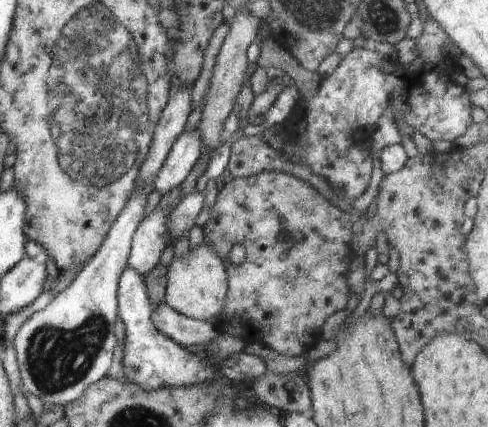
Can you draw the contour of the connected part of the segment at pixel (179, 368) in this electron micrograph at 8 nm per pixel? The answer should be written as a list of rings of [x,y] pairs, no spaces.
[[[128,266],[119,278],[117,315],[126,326],[123,369],[129,381],[143,389],[156,390],[164,386],[192,386],[219,380],[222,373],[218,368],[200,361],[198,356],[184,351],[182,346],[159,333],[151,321],[153,311],[143,276]]]

